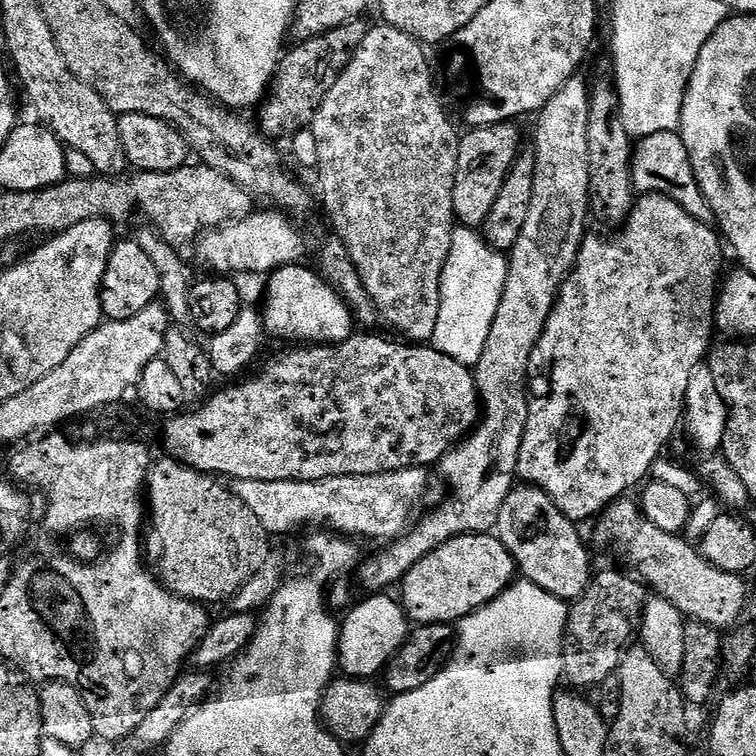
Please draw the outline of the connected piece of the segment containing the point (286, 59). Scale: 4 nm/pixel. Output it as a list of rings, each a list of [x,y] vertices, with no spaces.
[[[363,19],[351,20],[349,24],[338,26],[321,36],[302,40],[292,45],[281,55],[276,68],[276,81],[271,81],[270,91],[266,99],[259,105],[260,135],[273,142],[281,142],[287,136],[296,138],[300,131],[311,129],[314,114],[318,114],[318,106],[322,106],[322,98],[330,94],[330,86],[338,82],[342,70],[352,60],[352,53],[362,46],[370,31]]]

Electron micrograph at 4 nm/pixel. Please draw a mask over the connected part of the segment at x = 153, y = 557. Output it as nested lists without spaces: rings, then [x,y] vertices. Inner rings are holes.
[[[163,459],[157,464],[155,461],[146,475],[146,524],[149,524],[148,532],[146,528],[147,563],[156,564],[160,583],[175,596],[195,600],[205,606],[213,606],[219,600],[227,602],[267,562],[270,534],[246,507],[246,502],[242,502],[242,498],[232,493],[229,487],[224,485],[223,488],[217,477],[188,468],[179,460]]]

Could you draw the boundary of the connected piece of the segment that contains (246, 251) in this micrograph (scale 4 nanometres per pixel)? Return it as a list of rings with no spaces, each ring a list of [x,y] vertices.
[[[254,210],[245,220],[235,220],[217,228],[210,228],[200,233],[194,241],[196,256],[212,268],[216,274],[236,274],[232,272],[264,272],[271,274],[277,268],[284,268],[288,264],[300,264],[304,256],[304,236],[291,224],[283,211]]]

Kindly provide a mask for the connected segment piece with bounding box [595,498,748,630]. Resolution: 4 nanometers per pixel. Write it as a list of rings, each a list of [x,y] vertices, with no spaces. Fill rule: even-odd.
[[[632,498],[618,499],[600,512],[595,521],[597,542],[604,548],[613,548],[624,559],[624,568],[629,573],[647,585],[659,599],[673,604],[689,621],[708,624],[717,630],[731,629],[743,614],[744,603],[748,600],[745,577],[723,572],[706,562],[699,547],[683,535],[658,530],[658,526],[644,517],[639,503],[628,499]]]

